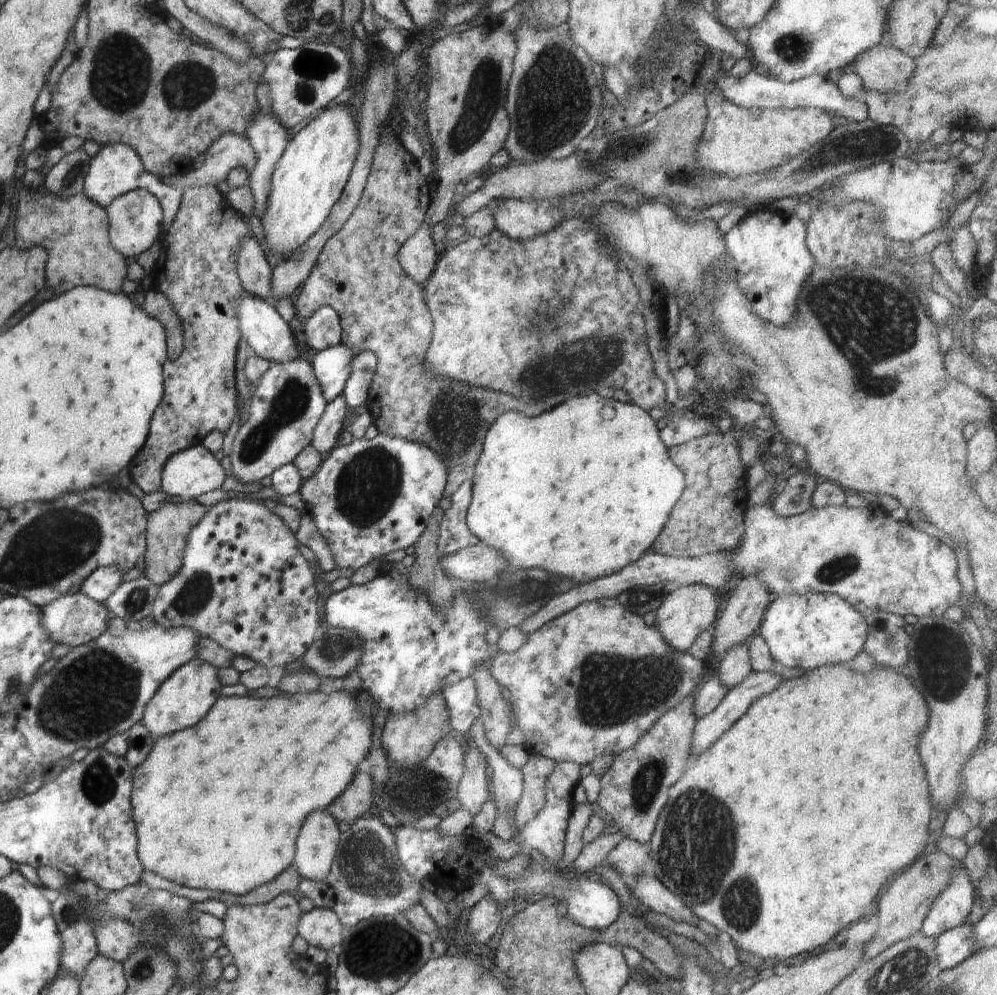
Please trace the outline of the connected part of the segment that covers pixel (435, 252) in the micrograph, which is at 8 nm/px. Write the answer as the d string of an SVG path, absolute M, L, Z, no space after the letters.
M422 222L416 234L412 234L398 251L398 260L405 273L419 285L428 280L439 257L439 248L433 241L431 228Z

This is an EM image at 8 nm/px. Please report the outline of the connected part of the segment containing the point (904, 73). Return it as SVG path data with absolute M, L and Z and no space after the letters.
M881 42L860 54L850 69L860 76L866 90L885 94L898 90L910 78L916 62L895 46Z

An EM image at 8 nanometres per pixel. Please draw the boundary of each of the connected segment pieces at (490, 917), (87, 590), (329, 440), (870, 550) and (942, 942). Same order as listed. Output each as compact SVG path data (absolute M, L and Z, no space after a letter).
M486 894L468 912L467 932L474 938L475 944L485 944L494 936L502 921L503 907Z
M118 566L102 567L96 569L82 584L80 593L88 595L90 598L100 603L105 603L110 595L122 582L126 582L124 575L126 570L120 570Z
M340 393L340 396L336 396L328 403L320 424L314 428L314 438L312 438L311 444L323 456L338 444L339 436L344 430L342 422L344 422L348 410L344 394Z
M764 504L747 509L743 516L745 532L738 549L696 557L661 555L648 550L618 572L550 598L550 602L532 618L524 620L518 630L524 634L534 632L576 606L598 598L617 598L628 612L643 616L648 610L658 610L662 600L680 585L704 584L720 591L737 574L741 578L758 576L776 599L812 592L836 594L865 618L879 611L902 617L944 617L951 606L965 605L952 548L907 521L892 520L888 513L880 520L878 514L884 511L879 507L878 512L870 512L871 508L848 508L845 504L812 507L808 512L791 517L780 516Z
M965 923L936 937L934 949L941 970L956 967L978 950L973 944L971 926Z

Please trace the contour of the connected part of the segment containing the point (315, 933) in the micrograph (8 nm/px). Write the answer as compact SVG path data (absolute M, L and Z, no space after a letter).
M314 908L300 917L297 934L306 944L312 944L322 950L338 949L343 941L346 928L339 916L330 909Z

